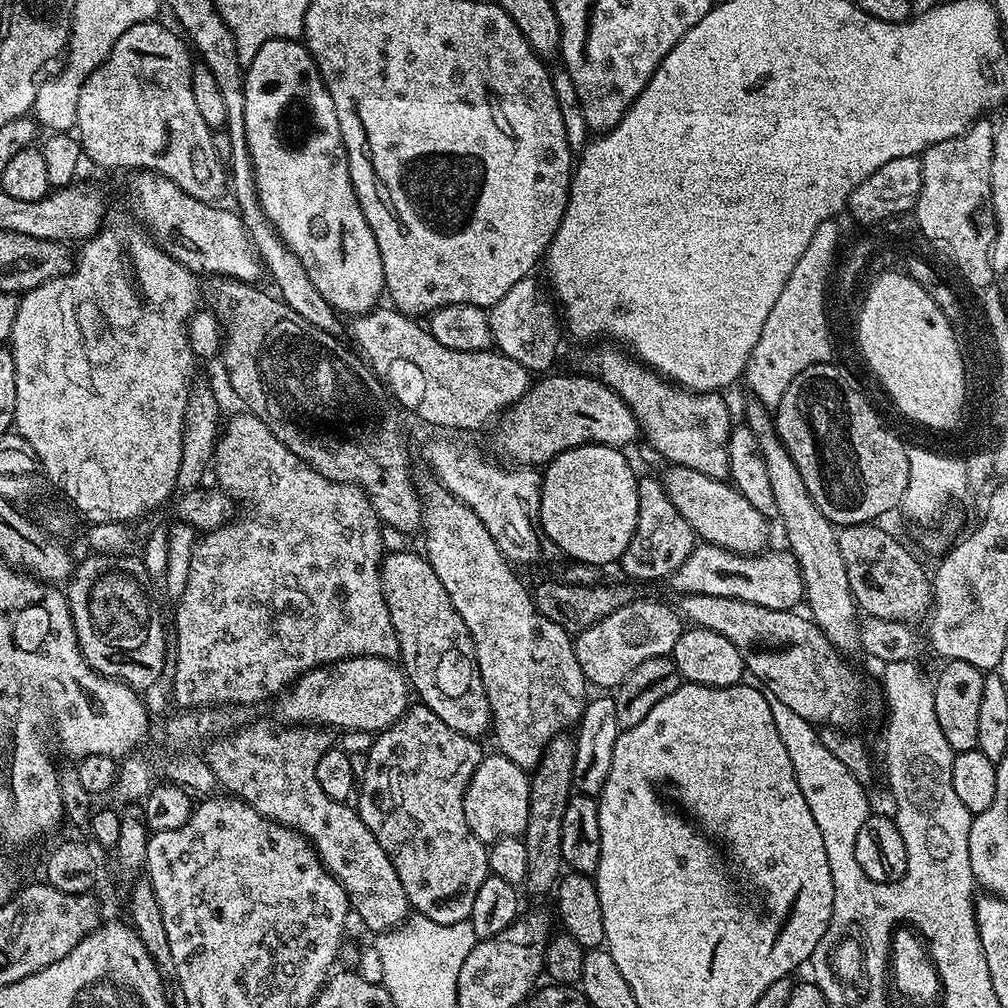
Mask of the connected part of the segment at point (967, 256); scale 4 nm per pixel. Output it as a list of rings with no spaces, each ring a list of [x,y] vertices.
[[[981,118],[973,122],[961,136],[946,138],[946,142],[938,142],[930,146],[919,157],[922,166],[922,183],[925,186],[924,196],[920,201],[920,220],[923,232],[928,232],[932,239],[937,239],[949,250],[959,265],[958,276],[965,280],[967,287],[974,290],[977,284],[988,281],[989,270],[987,265],[987,244],[990,236],[987,232],[977,234],[976,230],[987,228],[996,221],[996,216],[986,212],[985,205],[992,199],[992,159],[994,158],[994,142],[996,141],[996,130],[993,121]]]

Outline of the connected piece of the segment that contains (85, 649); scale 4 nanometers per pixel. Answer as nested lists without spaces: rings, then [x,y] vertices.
[[[88,554],[81,564],[79,561],[75,565],[74,575],[66,586],[66,595],[76,637],[88,665],[112,680],[121,680],[126,686],[145,690],[154,687],[164,672],[164,620],[152,597],[154,583],[143,559],[139,555],[132,555]]]

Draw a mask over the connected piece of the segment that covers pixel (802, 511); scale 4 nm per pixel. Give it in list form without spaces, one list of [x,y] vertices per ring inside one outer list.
[[[759,402],[751,403],[745,406],[742,420],[750,430],[754,430],[760,443],[764,469],[770,477],[770,490],[774,493],[776,516],[784,527],[784,536],[789,544],[787,547],[802,570],[804,600],[808,604],[810,619],[842,654],[859,653],[862,648],[860,620],[856,599],[850,590],[850,578],[846,578],[846,562],[842,562],[842,554],[838,550],[837,525],[830,523],[822,510],[818,510],[814,498],[810,498],[810,490],[806,490],[806,482],[802,482],[802,474],[798,474],[794,458],[790,458],[784,443],[776,437],[773,413]]]

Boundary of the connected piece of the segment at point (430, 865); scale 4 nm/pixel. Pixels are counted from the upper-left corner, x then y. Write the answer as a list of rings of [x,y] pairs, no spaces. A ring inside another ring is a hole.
[[[421,703],[409,707],[401,720],[394,722],[389,728],[385,728],[373,740],[376,741],[368,748],[368,757],[364,760],[364,768],[362,764],[362,775],[358,780],[360,801],[355,801],[356,811],[359,812],[362,822],[366,822],[366,826],[370,826],[370,834],[374,834],[374,838],[378,838],[378,846],[382,846],[382,850],[386,850],[390,862],[394,862],[394,870],[398,870],[398,878],[402,878],[402,886],[408,895],[408,903],[419,915],[430,918],[439,924],[453,924],[469,919],[474,910],[474,897],[478,894],[478,886],[482,886],[484,879],[490,875],[487,847],[481,840],[474,838],[470,826],[466,826],[466,810],[464,809],[464,795],[468,789],[470,778],[474,774],[474,770],[478,770],[481,760],[486,755],[485,749],[480,749],[481,741],[466,734],[458,734],[458,730],[450,730],[450,726],[446,726],[446,722],[442,722],[442,718],[438,718],[438,714],[434,714],[434,710],[430,710]]]

